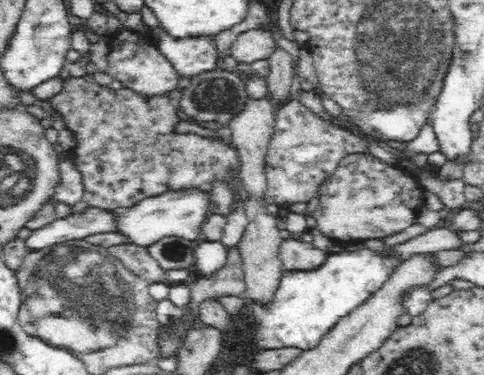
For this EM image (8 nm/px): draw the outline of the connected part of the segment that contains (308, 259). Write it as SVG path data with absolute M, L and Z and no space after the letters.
M284 237L279 246L279 257L284 271L300 271L318 268L326 262L329 253L314 247L312 243Z

